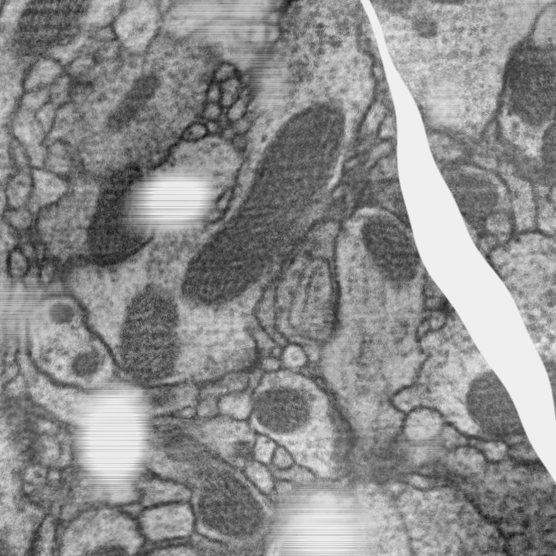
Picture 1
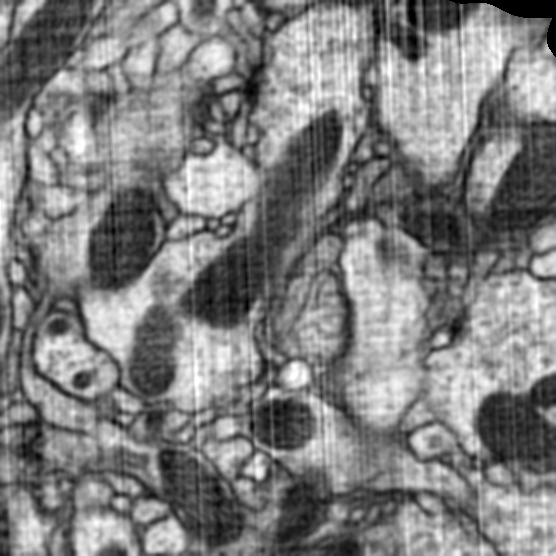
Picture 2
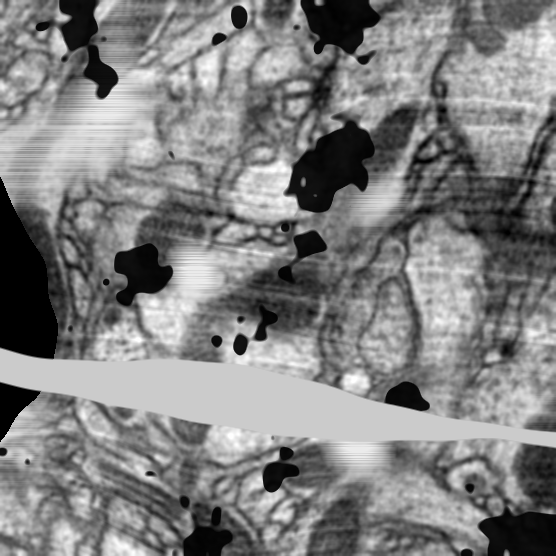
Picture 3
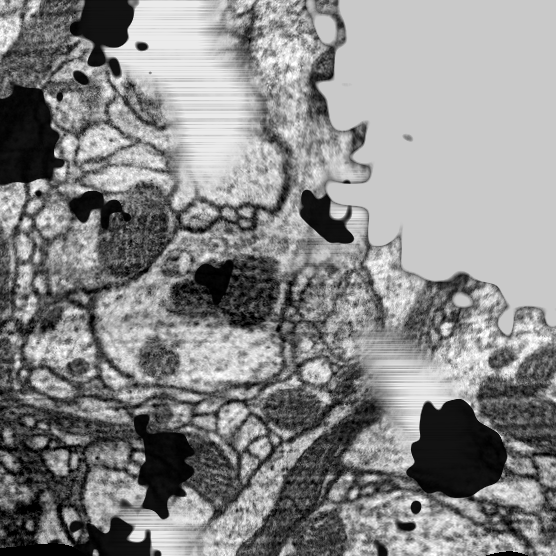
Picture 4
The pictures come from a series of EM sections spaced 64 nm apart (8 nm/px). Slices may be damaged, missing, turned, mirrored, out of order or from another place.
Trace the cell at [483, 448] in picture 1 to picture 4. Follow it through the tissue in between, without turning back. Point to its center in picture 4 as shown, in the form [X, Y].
[518, 467]

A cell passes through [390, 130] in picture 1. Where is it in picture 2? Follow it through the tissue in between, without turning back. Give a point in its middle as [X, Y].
[381, 144]

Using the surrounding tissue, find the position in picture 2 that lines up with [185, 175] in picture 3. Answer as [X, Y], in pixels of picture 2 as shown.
[130, 173]

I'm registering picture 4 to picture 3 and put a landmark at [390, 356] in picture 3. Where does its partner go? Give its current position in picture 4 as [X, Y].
[352, 339]

